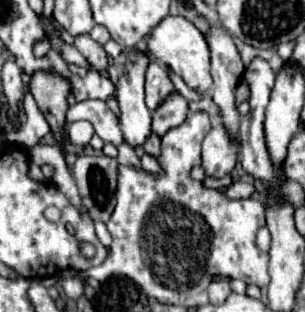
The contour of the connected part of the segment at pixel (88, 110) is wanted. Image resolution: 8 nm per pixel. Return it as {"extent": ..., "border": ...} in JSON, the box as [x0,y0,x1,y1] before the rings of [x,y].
{"extent":[66,99,123,145],"border":[[[89,99],[89,101],[79,101],[77,105],[69,107],[69,111],[66,113],[66,121],[73,123],[73,121],[79,121],[79,119],[89,121],[95,127],[95,133],[103,141],[109,141],[113,145],[123,143],[123,133],[119,129],[119,119],[107,107],[105,101]]]}

